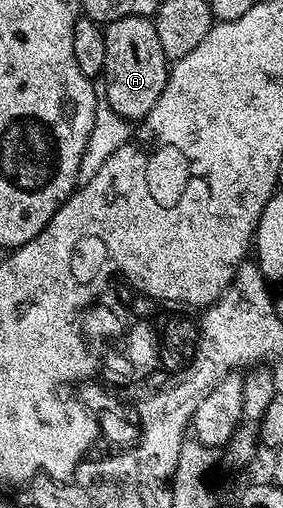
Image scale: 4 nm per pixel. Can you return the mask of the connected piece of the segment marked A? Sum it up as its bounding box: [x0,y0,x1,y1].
[103,16,170,123]

